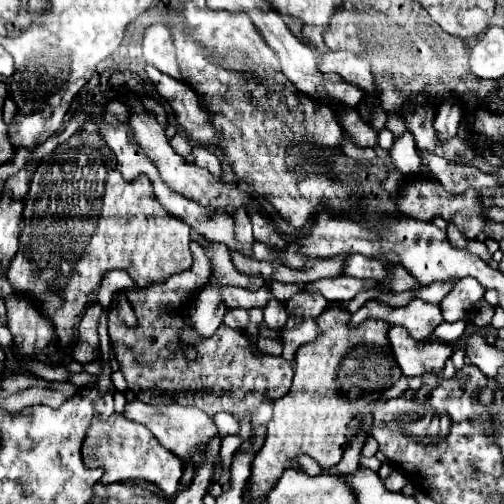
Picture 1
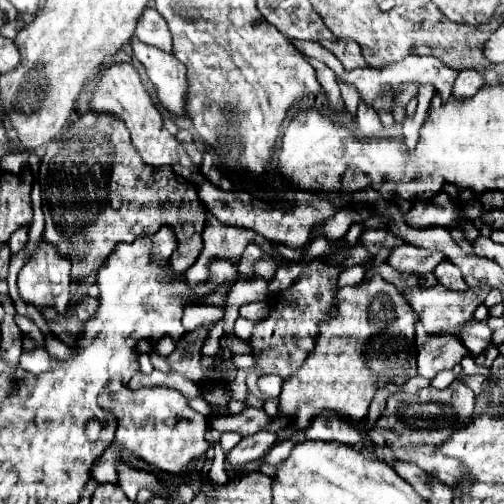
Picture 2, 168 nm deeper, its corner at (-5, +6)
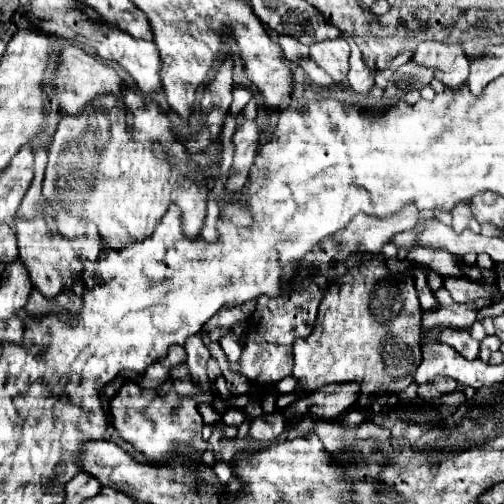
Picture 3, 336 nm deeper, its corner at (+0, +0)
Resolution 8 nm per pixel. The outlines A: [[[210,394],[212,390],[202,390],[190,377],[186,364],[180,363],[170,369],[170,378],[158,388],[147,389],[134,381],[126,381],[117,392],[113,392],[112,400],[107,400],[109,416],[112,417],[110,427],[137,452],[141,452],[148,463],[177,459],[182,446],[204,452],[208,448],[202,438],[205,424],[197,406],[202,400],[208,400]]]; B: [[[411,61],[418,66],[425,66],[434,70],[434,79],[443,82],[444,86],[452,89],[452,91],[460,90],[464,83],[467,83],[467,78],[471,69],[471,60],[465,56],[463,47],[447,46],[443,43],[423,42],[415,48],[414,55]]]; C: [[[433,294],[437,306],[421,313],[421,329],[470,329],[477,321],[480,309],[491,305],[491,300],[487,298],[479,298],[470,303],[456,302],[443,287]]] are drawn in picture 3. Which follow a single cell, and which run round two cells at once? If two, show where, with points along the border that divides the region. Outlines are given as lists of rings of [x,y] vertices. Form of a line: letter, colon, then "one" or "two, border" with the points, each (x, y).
A: one
B: one
C: one

